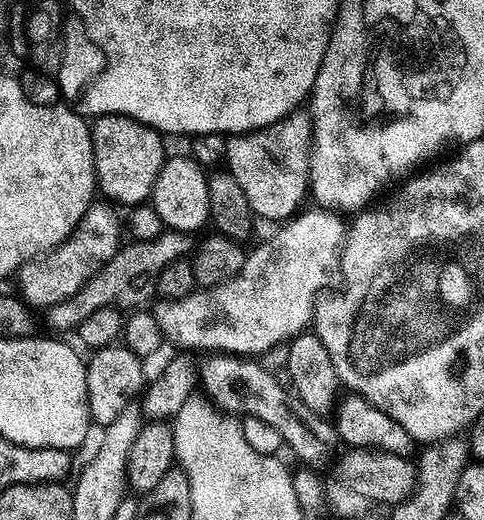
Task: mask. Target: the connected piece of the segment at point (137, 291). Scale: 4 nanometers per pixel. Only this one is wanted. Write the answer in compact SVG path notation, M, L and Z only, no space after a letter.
M164 231L157 239L132 240L130 244L120 247L113 255L113 259L109 259L109 263L105 263L105 267L101 267L101 271L97 271L97 275L93 275L89 283L85 283L77 292L69 295L69 299L61 299L61 303L47 306L45 310L47 325L51 329L56 329L51 331L67 335L63 333L69 332L70 329L71 332L78 330L79 325L85 323L85 319L89 319L89 315L93 315L93 311L101 307L134 311L146 306L148 304L146 301L156 296L155 288L157 279L161 279L161 271L165 271L169 263L182 261L192 252L193 237L190 233Z

